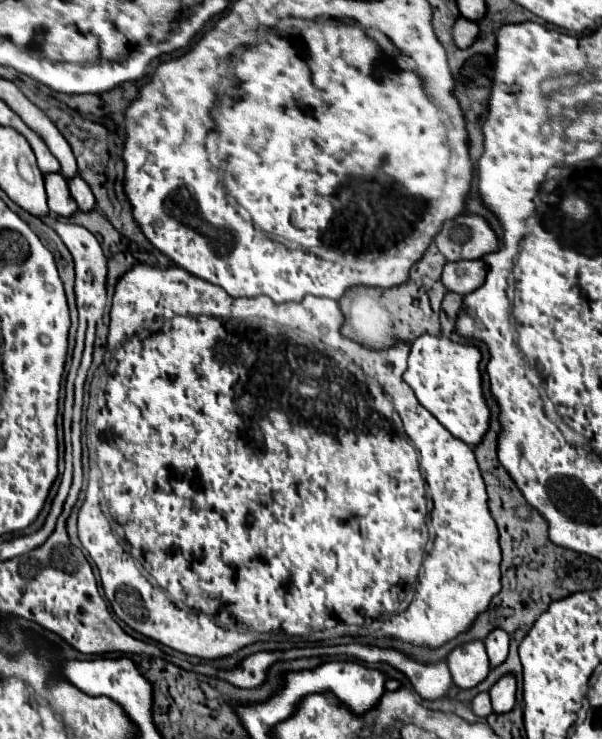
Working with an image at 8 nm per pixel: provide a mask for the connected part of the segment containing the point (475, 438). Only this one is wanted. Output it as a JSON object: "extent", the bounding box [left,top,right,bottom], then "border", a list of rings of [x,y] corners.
{"extent":[404,335,490,445],"border":[[[422,335],[412,343],[408,369],[404,373],[404,381],[412,387],[420,405],[428,409],[454,437],[468,445],[480,443],[490,419],[490,409],[484,401],[480,385],[480,359],[482,355],[474,345],[452,343],[442,335]]]}

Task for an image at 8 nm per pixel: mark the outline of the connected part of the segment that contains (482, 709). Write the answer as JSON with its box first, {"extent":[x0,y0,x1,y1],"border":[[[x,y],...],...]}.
{"extent":[472,693,492,717],"border":[[[478,693],[474,699],[472,699],[472,709],[476,715],[484,717],[484,715],[490,715],[492,713],[492,703],[490,703],[490,693]]]}

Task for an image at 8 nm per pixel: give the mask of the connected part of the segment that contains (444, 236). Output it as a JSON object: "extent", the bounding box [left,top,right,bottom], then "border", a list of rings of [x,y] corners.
{"extent":[434,215,498,263],"border":[[[458,215],[458,217],[446,221],[442,225],[440,233],[434,237],[434,243],[438,247],[438,253],[442,253],[448,263],[462,261],[462,259],[482,259],[484,255],[488,255],[488,253],[498,249],[496,233],[478,215]]]}

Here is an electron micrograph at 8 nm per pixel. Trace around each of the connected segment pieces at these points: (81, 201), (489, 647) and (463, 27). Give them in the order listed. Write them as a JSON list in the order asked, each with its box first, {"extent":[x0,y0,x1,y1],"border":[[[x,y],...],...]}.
[{"extent":[68,175,96,211],"border":[[[80,175],[74,177],[74,179],[70,179],[68,187],[70,187],[70,193],[72,193],[74,201],[78,203],[80,211],[94,211],[94,207],[96,207],[94,195],[92,195],[90,187],[80,179]]]},{"extent":[484,629,510,665],"border":[[[500,629],[490,631],[490,635],[484,639],[490,665],[500,665],[506,659],[508,643],[510,643],[510,635],[506,631],[500,631]]]},{"extent":[454,17,478,49],"border":[[[460,17],[454,23],[454,43],[456,43],[456,47],[462,47],[462,49],[470,47],[474,43],[476,35],[478,35],[478,23],[468,21],[464,17]]]}]

